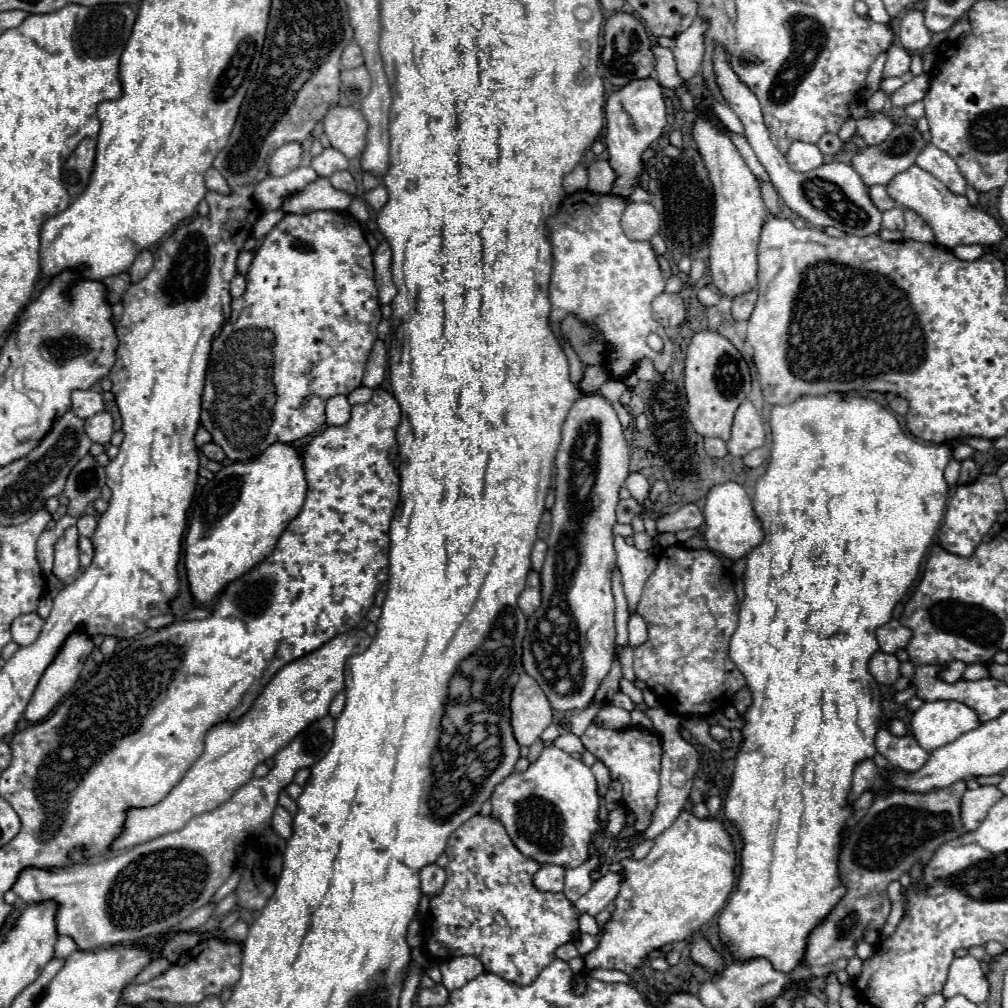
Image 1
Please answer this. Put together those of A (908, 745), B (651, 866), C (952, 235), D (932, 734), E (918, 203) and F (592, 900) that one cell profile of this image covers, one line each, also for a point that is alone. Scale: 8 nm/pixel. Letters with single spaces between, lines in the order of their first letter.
A
B
C E
D
F

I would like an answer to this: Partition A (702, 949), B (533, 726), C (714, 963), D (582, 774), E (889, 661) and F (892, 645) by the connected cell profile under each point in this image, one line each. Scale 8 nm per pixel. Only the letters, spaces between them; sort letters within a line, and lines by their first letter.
A C
B
D
E
F

